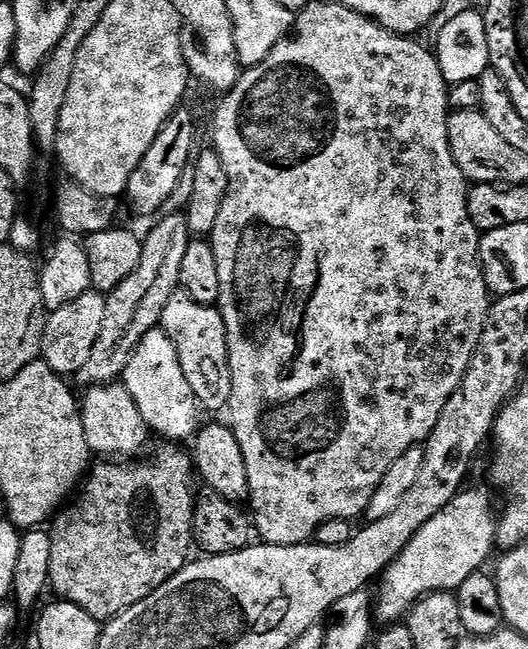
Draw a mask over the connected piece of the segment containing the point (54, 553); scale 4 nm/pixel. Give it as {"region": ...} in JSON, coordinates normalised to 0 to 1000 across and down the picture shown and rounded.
{"region":[[[311,689],[318,690],[307,692],[290,709],[267,707],[263,712],[189,712],[186,718],[182,715],[180,720],[165,729],[163,738],[150,753],[148,763],[152,761],[152,766],[140,773],[136,770],[134,775],[97,803],[95,824],[98,834],[95,835],[95,891],[91,892],[97,911],[100,914],[106,911],[108,914],[104,917],[112,920],[112,923],[131,924],[134,931],[155,934],[155,940],[163,940],[163,946],[170,946],[186,957],[203,958],[214,955],[218,949],[231,946],[246,934],[269,928],[269,921],[292,915],[292,909],[299,909],[299,903],[307,903],[307,897],[314,897],[330,884],[337,884],[337,878],[345,878],[348,871],[358,867],[360,855],[356,857],[356,843],[362,846],[367,838],[364,800],[367,798],[367,786],[371,784],[367,752],[364,758],[362,746],[364,733],[367,740],[364,704],[350,692],[348,696],[341,692],[347,689]]]}

